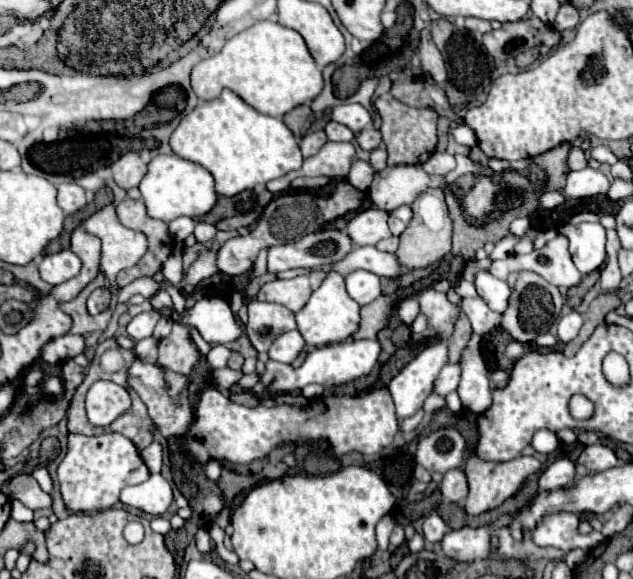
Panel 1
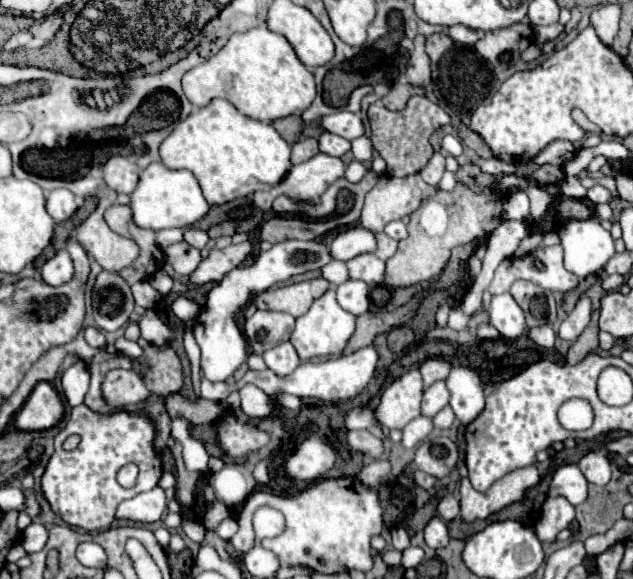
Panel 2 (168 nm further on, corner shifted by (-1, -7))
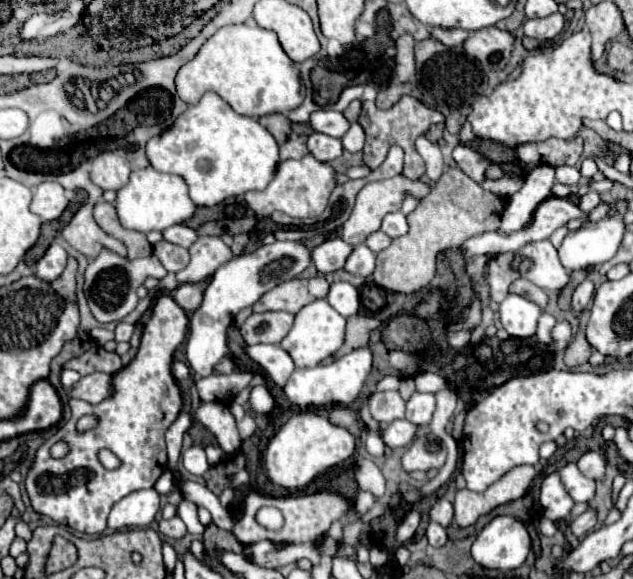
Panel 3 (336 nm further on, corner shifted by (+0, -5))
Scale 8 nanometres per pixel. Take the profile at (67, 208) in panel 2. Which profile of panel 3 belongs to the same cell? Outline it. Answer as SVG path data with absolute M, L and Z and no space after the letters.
M41 183L33 189L31 211L39 215L43 221L59 219L67 205L69 205L69 199L65 195L63 185L59 183Z

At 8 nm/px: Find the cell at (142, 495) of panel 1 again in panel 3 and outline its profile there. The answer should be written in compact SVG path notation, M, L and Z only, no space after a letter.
M155 489L135 491L123 497L109 513L107 525L111 529L123 527L145 527L149 525L159 511L159 493Z

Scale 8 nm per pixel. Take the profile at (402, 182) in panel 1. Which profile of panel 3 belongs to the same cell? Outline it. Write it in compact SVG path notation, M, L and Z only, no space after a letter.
M395 175L391 179L385 179L385 181L373 181L373 183L367 183L359 195L357 195L357 201L355 201L355 209L351 213L351 217L345 221L343 225L343 239L347 239L347 243L351 245L359 245L367 239L367 235L379 231L381 227L381 221L387 213L391 211L399 211L401 209L401 203L407 195L413 195L417 201L421 201L423 197L427 197L431 193L431 185L423 183L421 179L409 179L405 175Z

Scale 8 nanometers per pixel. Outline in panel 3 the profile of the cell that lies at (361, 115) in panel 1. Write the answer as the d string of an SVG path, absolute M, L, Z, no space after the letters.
M319 109L319 111L311 113L309 123L315 131L331 135L331 137L343 137L351 127L351 123L345 119L345 115L339 111L333 111L333 109Z

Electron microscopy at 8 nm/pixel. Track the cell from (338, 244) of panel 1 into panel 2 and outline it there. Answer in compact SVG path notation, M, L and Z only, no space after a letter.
M282 241L276 243L270 251L262 251L256 261L248 267L236 267L228 271L220 283L212 287L212 291L206 297L204 309L198 313L196 325L194 325L194 337L202 351L202 377L210 381L226 381L244 361L246 361L246 341L236 325L232 325L232 315L246 305L246 297L260 295L262 291L268 291L272 285L282 283L294 275L322 269L326 263L330 263L330 251L324 243L318 241Z

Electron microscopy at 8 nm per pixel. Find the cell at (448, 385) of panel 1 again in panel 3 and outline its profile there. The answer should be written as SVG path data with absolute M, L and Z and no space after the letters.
M413 393L407 401L407 419L415 425L427 425L435 411L435 395L433 393Z

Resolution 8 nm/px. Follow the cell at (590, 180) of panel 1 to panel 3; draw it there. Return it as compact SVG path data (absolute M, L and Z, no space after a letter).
M589 191L589 193L585 193L585 195L581 197L579 207L581 207L583 211L591 211L591 209L595 209L599 203L601 203L601 195L599 195L597 191Z

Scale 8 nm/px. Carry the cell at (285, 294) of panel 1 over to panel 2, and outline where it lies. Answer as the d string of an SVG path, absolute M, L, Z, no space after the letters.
M312 279L312 281L300 281L286 287L270 289L258 295L256 307L268 309L268 311L284 311L294 317L304 315L314 299L322 297L328 291L330 283L326 279Z

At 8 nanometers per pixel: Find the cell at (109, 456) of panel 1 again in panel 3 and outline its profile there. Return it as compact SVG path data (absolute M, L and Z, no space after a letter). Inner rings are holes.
M161 295L155 301L151 319L145 323L137 357L113 375L115 393L111 399L105 399L99 405L81 399L69 401L71 419L39 447L35 463L25 479L31 505L37 513L43 513L59 525L67 525L75 531L99 535L107 529L107 515L119 499L155 485L159 475L167 469L165 431L181 411L181 391L171 373L171 363L173 351L185 341L185 333L185 311L169 295ZM83 415L97 417L97 425L79 435L75 423ZM57 441L69 445L69 453L63 459L53 459L49 453ZM101 449L113 451L123 461L117 473L109 473L101 465L97 457Z

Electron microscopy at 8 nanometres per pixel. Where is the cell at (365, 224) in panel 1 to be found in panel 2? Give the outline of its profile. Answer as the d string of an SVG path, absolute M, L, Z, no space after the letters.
M352 227L348 231L342 231L330 245L332 259L338 261L350 261L356 255L372 253L376 249L376 237L372 231L364 227Z

